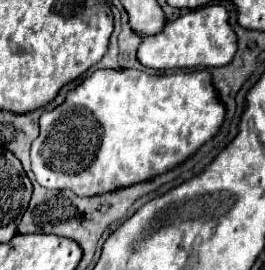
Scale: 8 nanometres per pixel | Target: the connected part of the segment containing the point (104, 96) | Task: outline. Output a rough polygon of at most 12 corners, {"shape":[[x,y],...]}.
{"shape":[[96,70],[40,118],[40,186],[152,180],[224,124],[208,70]]}

